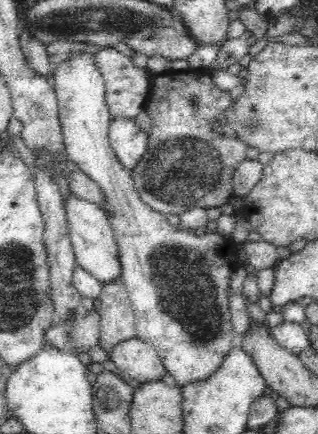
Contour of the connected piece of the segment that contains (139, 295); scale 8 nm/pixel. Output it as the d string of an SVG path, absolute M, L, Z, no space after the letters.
M74 54L57 64L52 72L52 81L68 160L79 165L99 185L105 196L104 210L115 230L121 262L120 276L134 309L136 336L157 351L165 373L172 375L179 387L206 380L220 368L221 362L232 350L231 341L235 337L227 300L229 275L238 271L235 242L226 240L217 232L193 235L187 228L173 229L166 216L141 201L132 175L119 164L109 142L107 131L111 114L106 104L103 74L94 54Z

